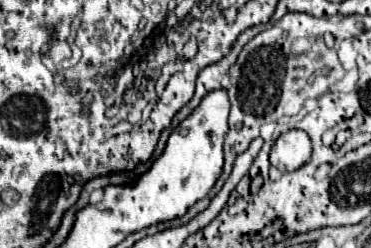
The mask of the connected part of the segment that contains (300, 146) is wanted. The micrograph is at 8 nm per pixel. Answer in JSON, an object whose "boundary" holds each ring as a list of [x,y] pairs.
{"boundary":[[[305,131],[283,133],[271,149],[271,165],[279,171],[295,171],[311,159],[311,139]]]}

